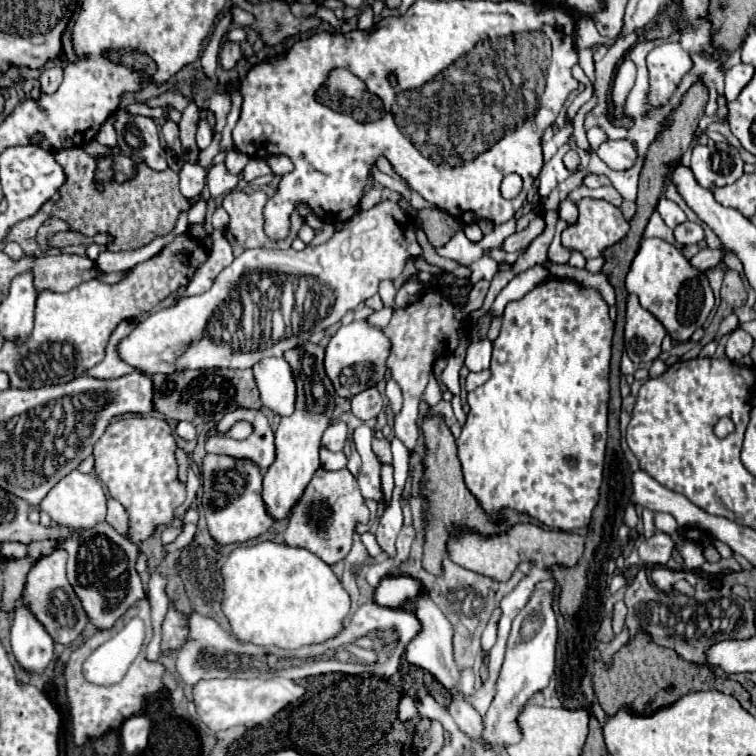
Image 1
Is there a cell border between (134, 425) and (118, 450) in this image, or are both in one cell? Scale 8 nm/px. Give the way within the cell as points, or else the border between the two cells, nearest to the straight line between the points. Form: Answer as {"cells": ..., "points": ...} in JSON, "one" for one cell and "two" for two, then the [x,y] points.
{"cells":"one","points":[[127,449]]}

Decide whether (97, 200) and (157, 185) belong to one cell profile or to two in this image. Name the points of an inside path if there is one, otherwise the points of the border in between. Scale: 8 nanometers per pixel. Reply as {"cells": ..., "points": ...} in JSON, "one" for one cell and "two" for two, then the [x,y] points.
{"cells":"one","points":[[147,188]]}

